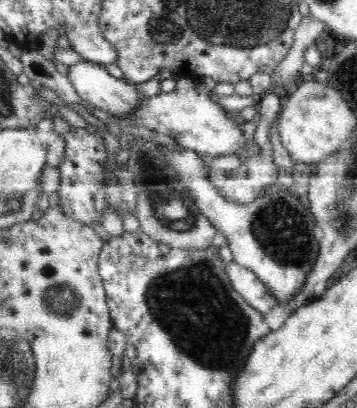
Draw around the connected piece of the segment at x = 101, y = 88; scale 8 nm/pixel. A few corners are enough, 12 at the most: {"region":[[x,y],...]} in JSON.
{"region":[[83,60],[65,69],[78,95],[117,117],[146,99],[136,83]]}

